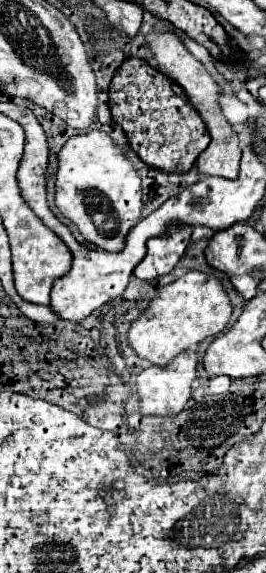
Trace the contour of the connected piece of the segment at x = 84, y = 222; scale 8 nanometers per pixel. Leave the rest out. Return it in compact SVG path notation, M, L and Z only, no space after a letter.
M88 131L84 135L72 137L62 151L58 153L60 165L56 173L56 205L62 211L66 219L70 219L84 239L104 251L122 251L126 235L130 233L136 223L140 223L142 213L142 179L136 171L136 167L124 157L120 147L114 143L114 139L104 131Z

